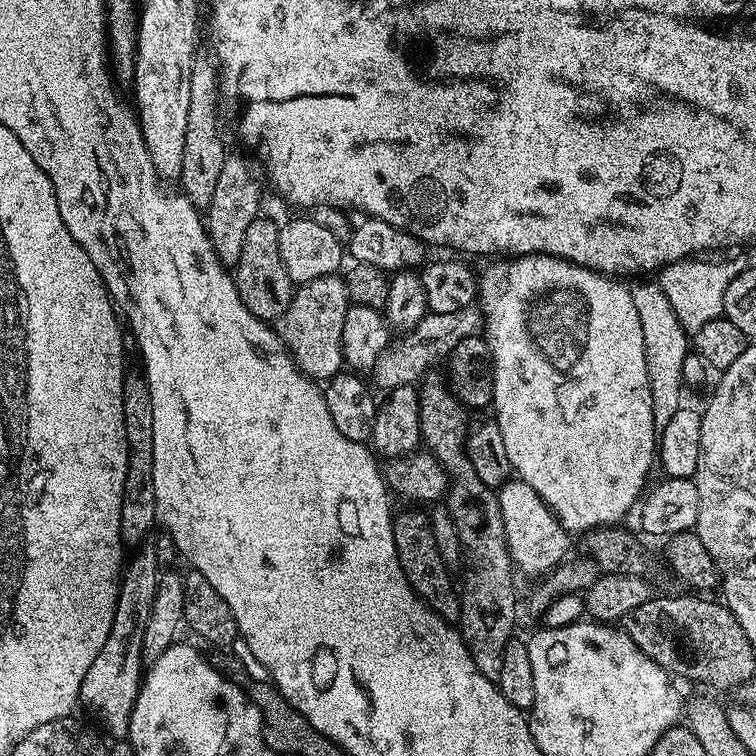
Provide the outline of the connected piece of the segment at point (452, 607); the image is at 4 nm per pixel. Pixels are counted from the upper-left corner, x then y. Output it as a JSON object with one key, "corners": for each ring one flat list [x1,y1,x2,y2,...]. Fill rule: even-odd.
{"corners":[[400,512,395,513,392,521,394,530,394,546,398,554,398,562,410,582,410,586,431,612,437,612,440,617,449,622,460,619,460,597,458,588,452,585,453,577,442,562,442,554,434,540,434,530,431,529,429,513]]}

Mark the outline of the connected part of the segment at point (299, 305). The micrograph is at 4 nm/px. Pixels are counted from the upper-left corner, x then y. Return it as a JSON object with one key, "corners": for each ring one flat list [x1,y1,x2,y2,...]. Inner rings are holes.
{"corners":[[340,274,314,278,292,293,290,306,274,322,276,335,292,356,296,369,313,382,327,382,345,367,342,354,342,321,346,318,348,286]]}

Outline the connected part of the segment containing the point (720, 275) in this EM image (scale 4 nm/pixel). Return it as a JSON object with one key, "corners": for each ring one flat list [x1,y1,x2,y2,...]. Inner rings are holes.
{"corners":[[744,254,720,262,708,262,704,259,706,258,680,260,678,263,668,264,658,274,659,286,688,334,697,332,707,322,717,320,723,315,726,286,752,264,752,260]]}

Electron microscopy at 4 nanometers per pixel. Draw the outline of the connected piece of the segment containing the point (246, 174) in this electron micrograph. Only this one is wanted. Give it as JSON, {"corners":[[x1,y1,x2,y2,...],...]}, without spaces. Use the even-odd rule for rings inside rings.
{"corners":[[228,154,222,170,219,171,214,196,202,216,212,248,225,268,235,269,238,258,242,254,242,241,246,238,246,229,249,228,250,222,254,222,256,217,261,215,261,212,260,184,256,181,247,158]]}

